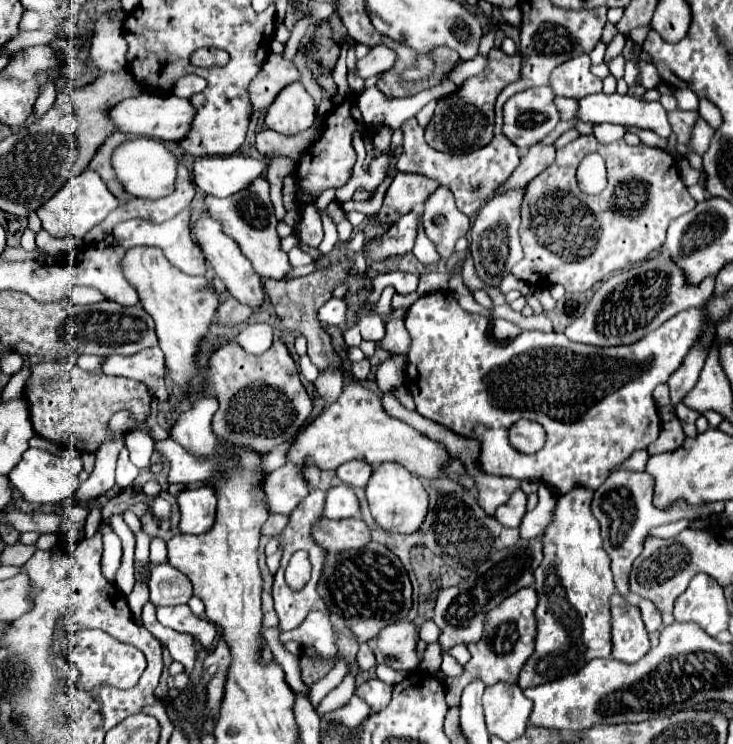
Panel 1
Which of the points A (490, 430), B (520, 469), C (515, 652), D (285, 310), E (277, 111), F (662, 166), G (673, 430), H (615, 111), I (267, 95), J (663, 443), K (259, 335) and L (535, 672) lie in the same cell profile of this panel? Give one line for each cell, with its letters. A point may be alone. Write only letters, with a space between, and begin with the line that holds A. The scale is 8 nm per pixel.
A B
C
D
E
F
G J
H
I
K
L

